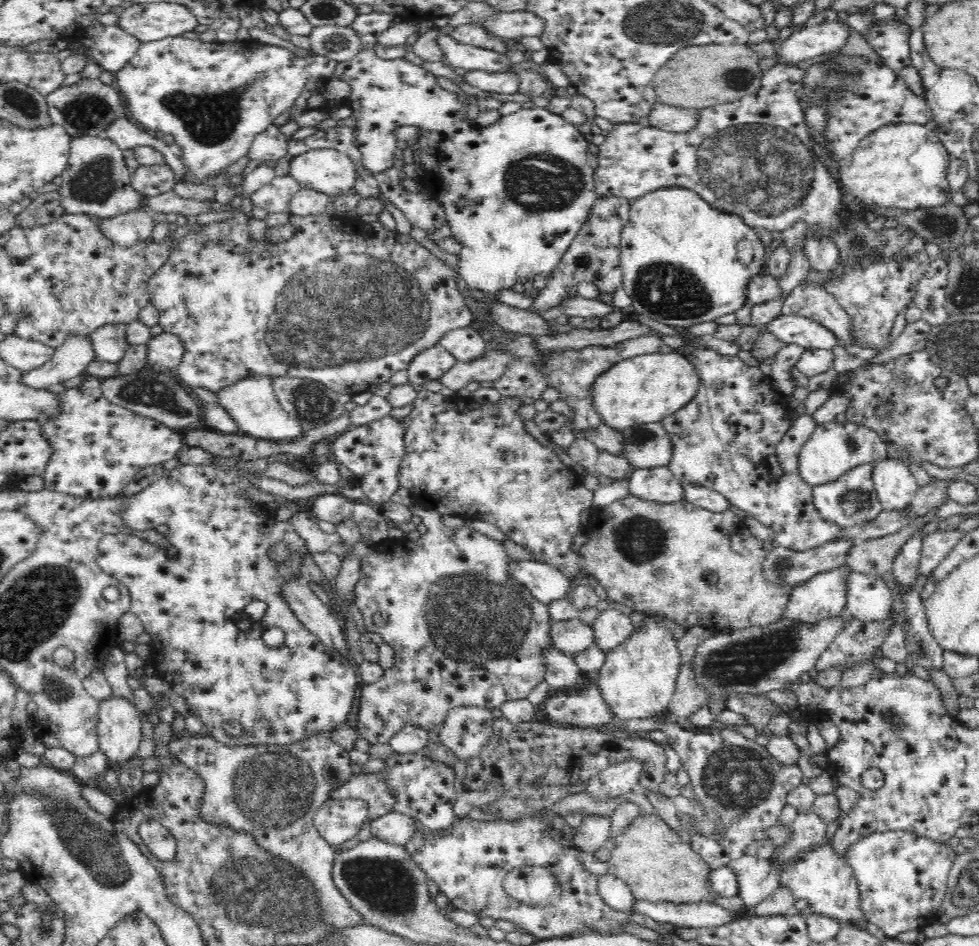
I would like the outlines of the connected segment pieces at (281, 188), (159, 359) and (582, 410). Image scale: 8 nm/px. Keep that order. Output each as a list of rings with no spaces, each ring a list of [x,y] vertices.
[[[290,175],[274,178],[268,185],[262,186],[251,195],[255,207],[260,207],[270,212],[284,212],[289,214],[288,204],[292,196],[301,187]]]
[[[161,333],[149,340],[149,368],[174,373],[185,353],[184,341],[175,334]]]
[[[653,333],[624,341],[616,347],[597,346],[583,348],[581,351],[568,349],[556,353],[555,357],[547,364],[547,375],[551,386],[559,389],[561,393],[559,398],[566,401],[575,411],[575,418],[572,423],[577,436],[585,438],[588,433],[595,431],[602,424],[598,413],[592,409],[592,405],[588,401],[588,390],[590,390],[590,386],[598,374],[602,374],[604,370],[608,370],[608,367],[622,358],[630,358],[636,354],[669,353],[672,352],[672,349],[662,341],[662,336]]]

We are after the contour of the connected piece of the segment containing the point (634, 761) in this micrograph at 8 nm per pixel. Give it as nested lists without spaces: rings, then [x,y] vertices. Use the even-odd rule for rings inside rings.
[[[626,758],[610,764],[591,778],[586,791],[592,793],[596,799],[606,799],[609,795],[618,797],[636,790],[646,765],[646,761],[641,758]]]

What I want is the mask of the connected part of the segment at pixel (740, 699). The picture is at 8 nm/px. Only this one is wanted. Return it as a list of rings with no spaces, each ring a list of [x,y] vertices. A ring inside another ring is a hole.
[[[742,694],[728,696],[728,709],[743,717],[747,725],[753,726],[758,734],[762,733],[780,708],[765,696]]]

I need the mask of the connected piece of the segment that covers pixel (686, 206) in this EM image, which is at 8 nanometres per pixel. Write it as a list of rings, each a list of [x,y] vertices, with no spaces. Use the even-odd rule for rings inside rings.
[[[674,185],[658,188],[632,200],[629,222],[621,233],[620,253],[623,288],[633,300],[630,314],[644,315],[668,326],[684,328],[714,321],[744,307],[751,278],[760,275],[766,260],[764,244],[753,227],[737,215],[713,207],[698,193]],[[743,239],[751,241],[754,248],[753,260],[747,265],[737,257],[736,244]]]

